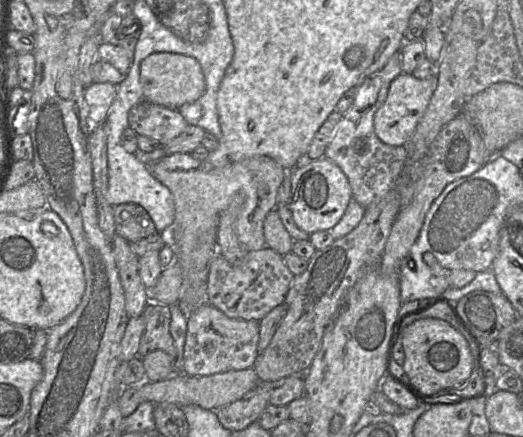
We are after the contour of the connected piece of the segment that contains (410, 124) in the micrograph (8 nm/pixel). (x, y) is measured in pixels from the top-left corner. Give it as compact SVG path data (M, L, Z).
M404 72L399 74L390 83L384 103L374 114L373 125L376 136L387 145L403 146L414 132L436 87L437 76L418 79L412 74Z

